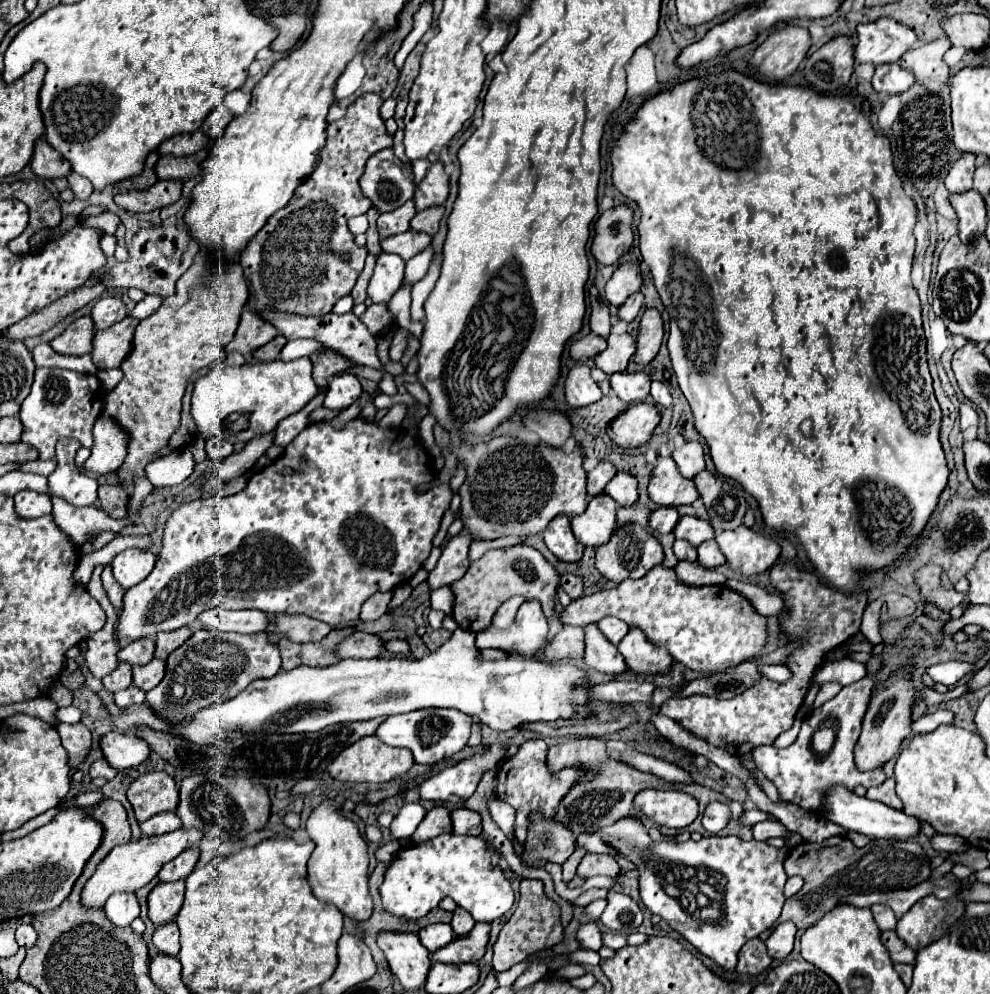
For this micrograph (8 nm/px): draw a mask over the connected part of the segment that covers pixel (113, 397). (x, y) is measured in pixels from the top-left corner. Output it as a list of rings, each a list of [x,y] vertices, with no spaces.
[[[199,251],[193,265],[179,277],[175,295],[163,299],[161,307],[147,319],[143,319],[137,325],[135,337],[133,337],[133,349],[129,357],[121,363],[123,379],[121,383],[107,395],[105,401],[105,415],[109,415],[127,435],[127,457],[123,465],[117,469],[121,487],[131,491],[135,487],[135,477],[145,477],[145,467],[159,459],[159,453],[169,445],[171,435],[179,429],[179,415],[183,407],[183,393],[191,379],[191,375],[205,365],[215,363],[217,359],[225,357],[225,345],[233,339],[243,307],[247,303],[249,289],[241,273],[239,261],[227,265],[227,263],[213,263],[207,259],[205,251]]]

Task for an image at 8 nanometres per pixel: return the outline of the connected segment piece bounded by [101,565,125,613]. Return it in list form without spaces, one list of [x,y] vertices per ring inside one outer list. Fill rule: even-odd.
[[[105,565],[103,573],[101,573],[101,581],[103,581],[103,587],[105,587],[105,591],[107,591],[107,597],[111,599],[111,603],[115,605],[115,609],[117,609],[117,613],[119,613],[119,609],[121,609],[121,597],[123,597],[123,593],[125,593],[125,589],[115,581],[115,577],[113,577],[113,573],[111,573],[111,565]]]

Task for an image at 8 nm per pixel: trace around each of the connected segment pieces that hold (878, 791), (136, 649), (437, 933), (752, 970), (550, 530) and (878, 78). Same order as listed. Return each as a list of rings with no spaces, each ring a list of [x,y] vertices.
[[[885,779],[885,783],[881,783],[879,787],[867,789],[867,797],[875,799],[875,801],[881,801],[881,803],[893,807],[893,809],[901,809],[903,807],[901,799],[895,793],[895,781],[893,779]]]
[[[147,637],[141,641],[131,641],[117,653],[117,657],[119,661],[125,661],[129,665],[145,665],[153,659],[153,651],[155,651],[155,639]]]
[[[433,923],[419,931],[419,939],[429,949],[429,953],[445,947],[447,943],[453,941],[453,937],[455,937],[455,933],[453,933],[451,925],[447,925],[447,923]]]
[[[761,939],[747,941],[739,953],[739,963],[737,963],[737,973],[747,975],[747,977],[757,977],[771,965],[771,957],[767,955],[765,943]]]
[[[565,515],[555,517],[547,525],[547,529],[545,529],[545,545],[559,561],[565,561],[565,563],[579,561],[581,555],[583,555],[583,547],[575,539],[575,535],[571,531],[569,517],[565,517]]]
[[[897,63],[893,65],[879,65],[873,75],[873,89],[883,95],[905,93],[915,83],[913,73],[901,69]]]

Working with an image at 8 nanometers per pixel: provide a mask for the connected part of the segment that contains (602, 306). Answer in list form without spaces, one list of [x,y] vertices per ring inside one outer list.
[[[591,289],[591,295],[589,295],[589,299],[591,299],[591,331],[595,333],[595,335],[599,335],[599,337],[609,337],[609,333],[611,333],[611,321],[609,321],[609,307],[607,307],[607,303],[603,303],[601,301],[601,297],[599,297],[599,293],[597,293],[597,289]]]

